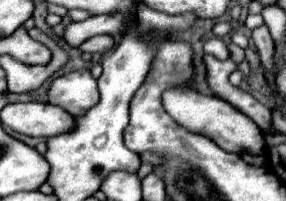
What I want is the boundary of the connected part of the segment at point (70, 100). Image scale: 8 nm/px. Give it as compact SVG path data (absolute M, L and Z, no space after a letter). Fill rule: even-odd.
M88 68L62 74L50 82L48 102L66 108L74 116L82 116L100 100L98 84Z

